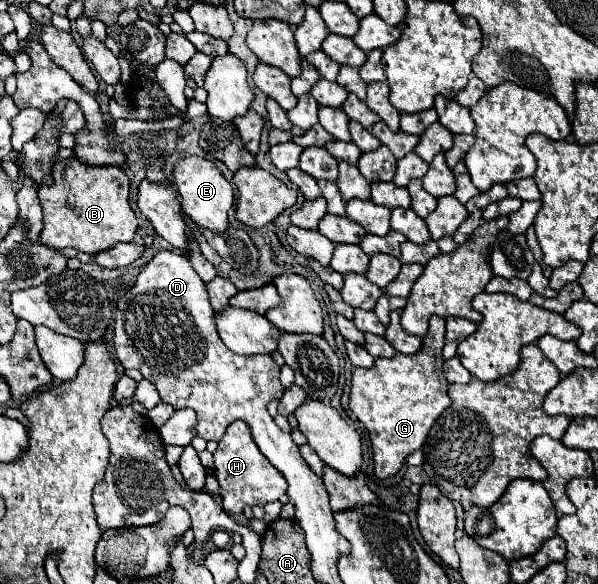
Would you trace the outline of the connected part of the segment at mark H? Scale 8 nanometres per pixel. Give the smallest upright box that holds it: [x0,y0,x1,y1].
[214,421,286,515]

